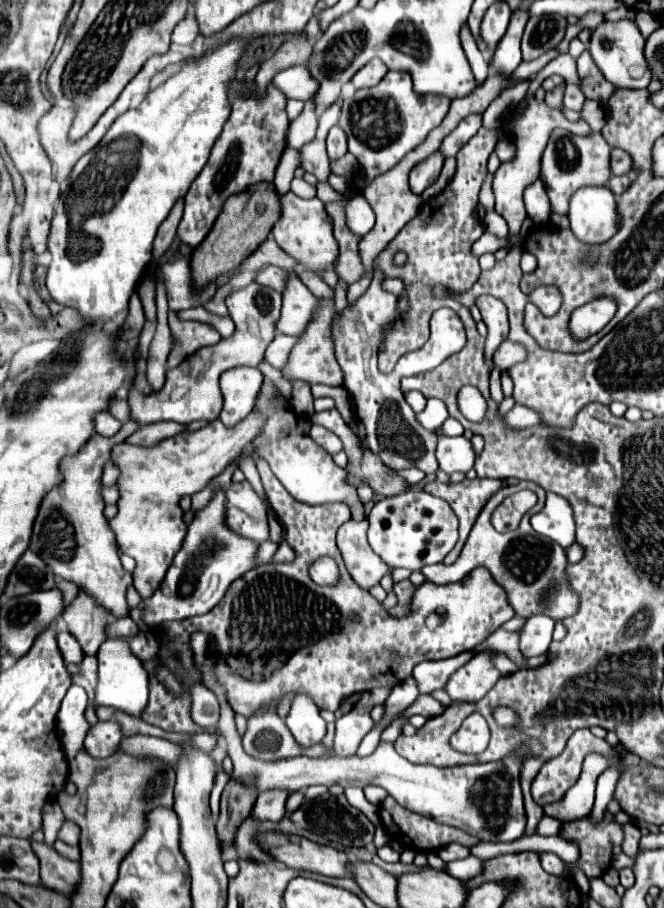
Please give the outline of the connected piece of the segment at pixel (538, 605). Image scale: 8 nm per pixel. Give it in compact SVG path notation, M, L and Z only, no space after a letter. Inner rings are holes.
M520 481L518 485L502 487L484 505L482 513L478 515L478 519L476 519L476 523L474 523L474 527L468 535L468 541L466 541L460 557L456 559L456 563L452 563L452 565L444 565L444 563L426 565L422 569L422 573L432 583L456 583L458 579L464 579L474 567L484 565L486 569L490 569L494 579L506 589L510 605L514 607L516 615L532 617L532 615L540 615L540 613L550 613L550 617L554 621L564 621L564 619L572 617L574 613L578 613L580 597L576 595L576 591L568 583L566 551L558 543L554 543L552 539L538 535L530 525L530 517L534 513L542 511L544 497L546 497L546 491L538 483L532 483L532 481ZM520 489L534 491L538 495L538 503L524 515L524 519L522 519L522 523L516 531L498 533L490 523L490 515L502 503L504 497L508 497L508 495L520 491Z

